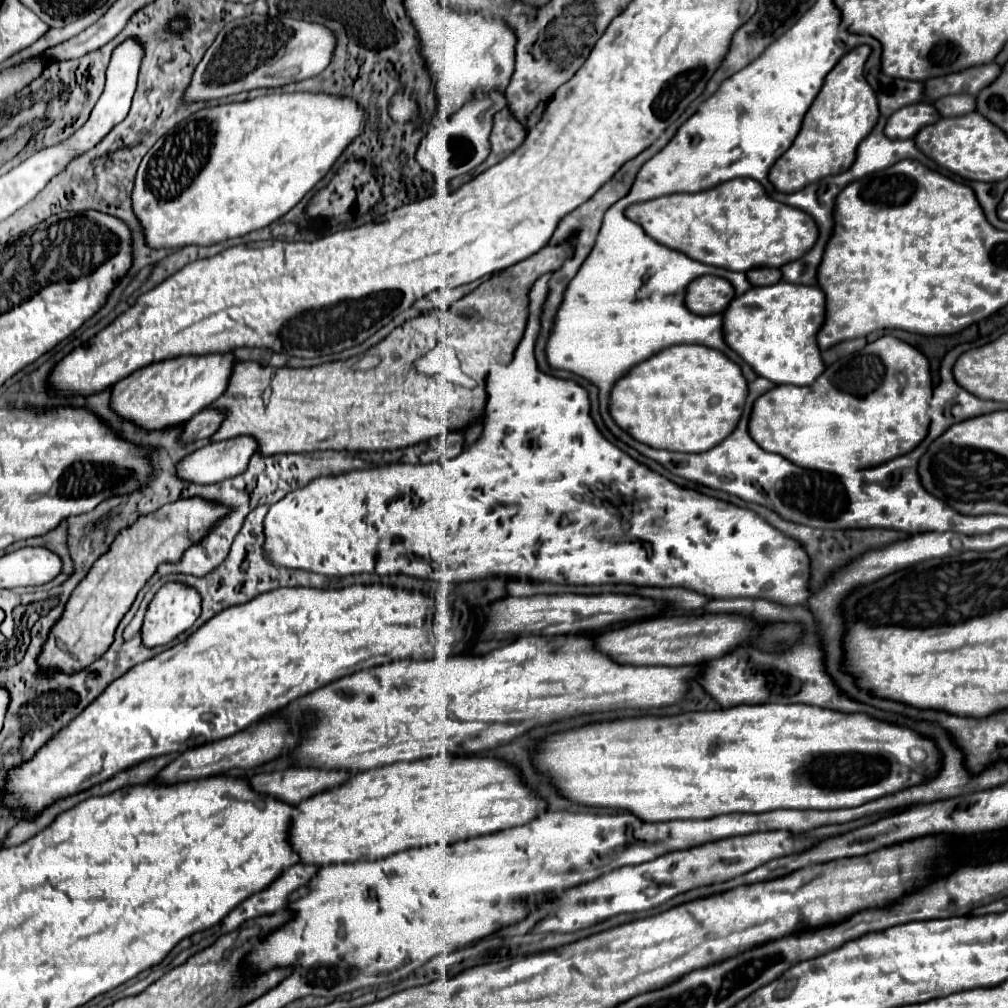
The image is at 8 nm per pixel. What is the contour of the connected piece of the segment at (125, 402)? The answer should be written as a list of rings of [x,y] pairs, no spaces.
[[[207,353],[207,355],[181,355],[175,359],[165,359],[151,363],[129,377],[121,379],[113,387],[111,407],[135,421],[145,429],[163,429],[187,423],[195,413],[207,409],[221,397],[233,375],[233,365],[237,357],[233,353]]]

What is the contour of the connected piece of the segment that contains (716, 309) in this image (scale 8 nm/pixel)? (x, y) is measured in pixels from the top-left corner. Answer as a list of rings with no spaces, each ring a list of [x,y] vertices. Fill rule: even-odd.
[[[703,275],[689,283],[685,305],[697,315],[715,315],[723,313],[725,305],[735,297],[733,285],[715,275]]]

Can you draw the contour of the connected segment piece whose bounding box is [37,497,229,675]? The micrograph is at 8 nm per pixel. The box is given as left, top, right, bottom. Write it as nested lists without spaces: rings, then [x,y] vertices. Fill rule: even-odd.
[[[187,497],[167,503],[155,513],[139,517],[133,525],[121,529],[109,551],[99,557],[89,575],[71,593],[61,619],[49,631],[37,659],[41,673],[77,673],[97,661],[97,657],[101,657],[101,653],[113,643],[113,633],[119,621],[131,609],[143,585],[155,575],[157,567],[161,563],[181,561],[185,549],[201,541],[201,537],[205,537],[205,533],[209,533],[209,529],[213,529],[213,525],[227,513],[229,509],[217,505],[217,501]]]

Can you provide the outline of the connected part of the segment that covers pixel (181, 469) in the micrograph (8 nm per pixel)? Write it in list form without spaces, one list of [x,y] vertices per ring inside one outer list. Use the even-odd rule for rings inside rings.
[[[241,435],[241,437],[233,437],[227,441],[219,441],[219,443],[211,443],[207,447],[197,449],[195,453],[187,455],[179,465],[177,465],[177,475],[181,479],[193,481],[193,483],[219,483],[223,479],[235,477],[239,473],[243,473],[249,465],[249,459],[257,453],[257,439],[249,437],[249,435]]]

